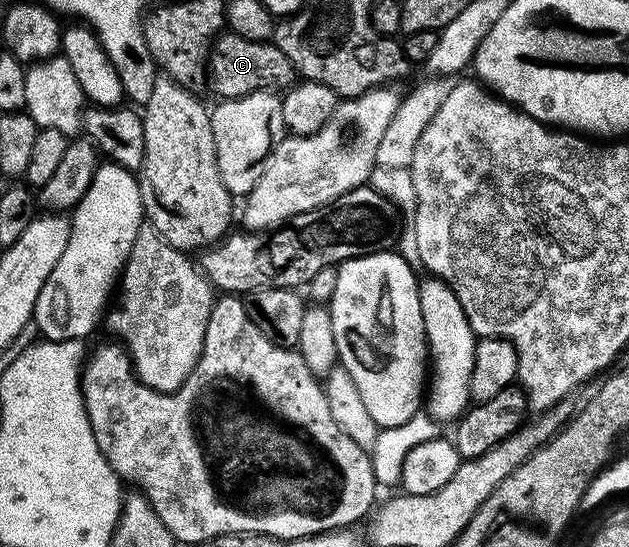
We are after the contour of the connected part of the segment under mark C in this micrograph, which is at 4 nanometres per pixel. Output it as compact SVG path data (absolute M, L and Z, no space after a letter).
M224 31L211 42L206 77L217 98L231 99L261 91L287 90L297 80L298 74L290 59L286 59L272 41L251 41L242 39L242 35Z

